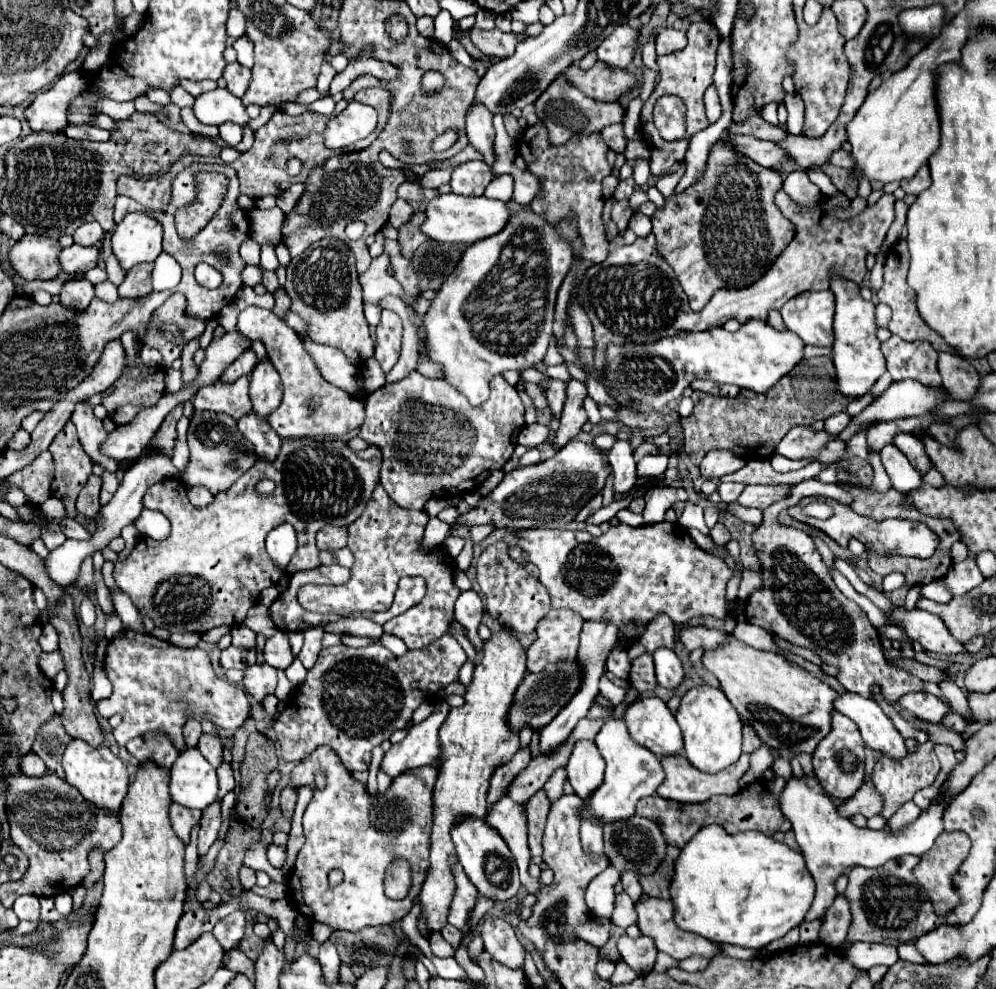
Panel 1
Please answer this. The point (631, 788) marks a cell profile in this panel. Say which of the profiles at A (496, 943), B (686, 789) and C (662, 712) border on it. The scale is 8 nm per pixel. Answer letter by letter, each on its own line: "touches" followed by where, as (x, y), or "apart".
A: apart
B: touches (664, 775)
C: touches (638, 742)

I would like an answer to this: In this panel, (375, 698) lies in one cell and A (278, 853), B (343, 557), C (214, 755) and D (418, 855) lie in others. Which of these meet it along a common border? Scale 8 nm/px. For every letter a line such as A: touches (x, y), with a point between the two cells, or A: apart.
A: apart
B: apart
C: apart
D: touches (331, 750)

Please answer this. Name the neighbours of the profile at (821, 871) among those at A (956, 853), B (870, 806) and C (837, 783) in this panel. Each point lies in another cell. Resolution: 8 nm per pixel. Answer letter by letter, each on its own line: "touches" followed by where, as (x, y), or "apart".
A: touches (933, 844)
B: touches (840, 814)
C: touches (821, 785)

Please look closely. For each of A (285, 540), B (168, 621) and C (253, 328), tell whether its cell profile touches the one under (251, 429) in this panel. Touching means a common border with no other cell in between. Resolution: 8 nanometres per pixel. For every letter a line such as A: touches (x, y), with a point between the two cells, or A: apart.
A: apart
B: touches (275, 457)
C: touches (273, 429)

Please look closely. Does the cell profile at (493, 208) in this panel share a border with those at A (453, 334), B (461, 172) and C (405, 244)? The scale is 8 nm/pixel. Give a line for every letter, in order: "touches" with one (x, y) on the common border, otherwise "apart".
A: touches (498, 230)
B: touches (465, 195)
C: touches (419, 227)

